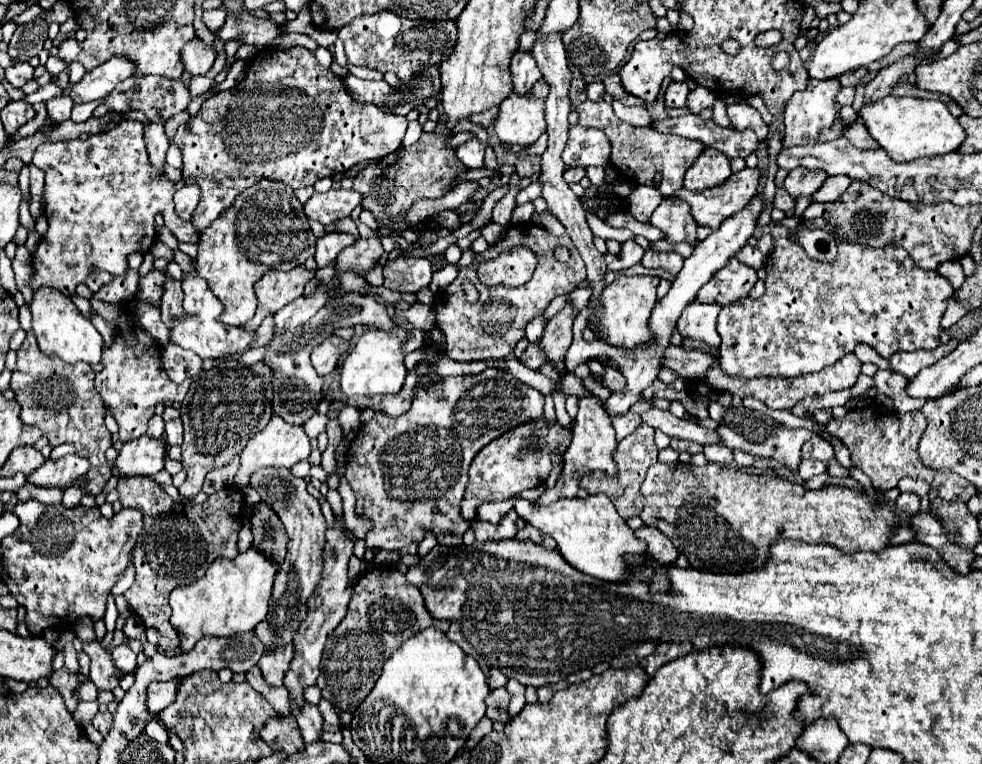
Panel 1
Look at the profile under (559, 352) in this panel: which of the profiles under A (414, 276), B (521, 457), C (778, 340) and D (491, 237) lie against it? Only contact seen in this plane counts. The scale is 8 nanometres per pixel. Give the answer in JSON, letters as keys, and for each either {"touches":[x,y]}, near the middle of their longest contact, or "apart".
{"A":"apart","B":"apart","C":"apart","D":"apart"}

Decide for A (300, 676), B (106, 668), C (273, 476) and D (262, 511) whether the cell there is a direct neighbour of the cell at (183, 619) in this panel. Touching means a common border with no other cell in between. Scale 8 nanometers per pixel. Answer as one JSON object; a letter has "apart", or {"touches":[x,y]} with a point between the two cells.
{"A":"apart","B":"apart","C":{"touches":[269,598]},"D":{"touches":[266,554]}}

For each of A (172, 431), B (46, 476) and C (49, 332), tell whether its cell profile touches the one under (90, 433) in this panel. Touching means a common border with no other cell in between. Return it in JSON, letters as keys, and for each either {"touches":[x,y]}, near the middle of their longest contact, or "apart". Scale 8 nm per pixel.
{"A":"apart","B":{"touches":[86,459]},"C":{"touches":[55,355]}}

